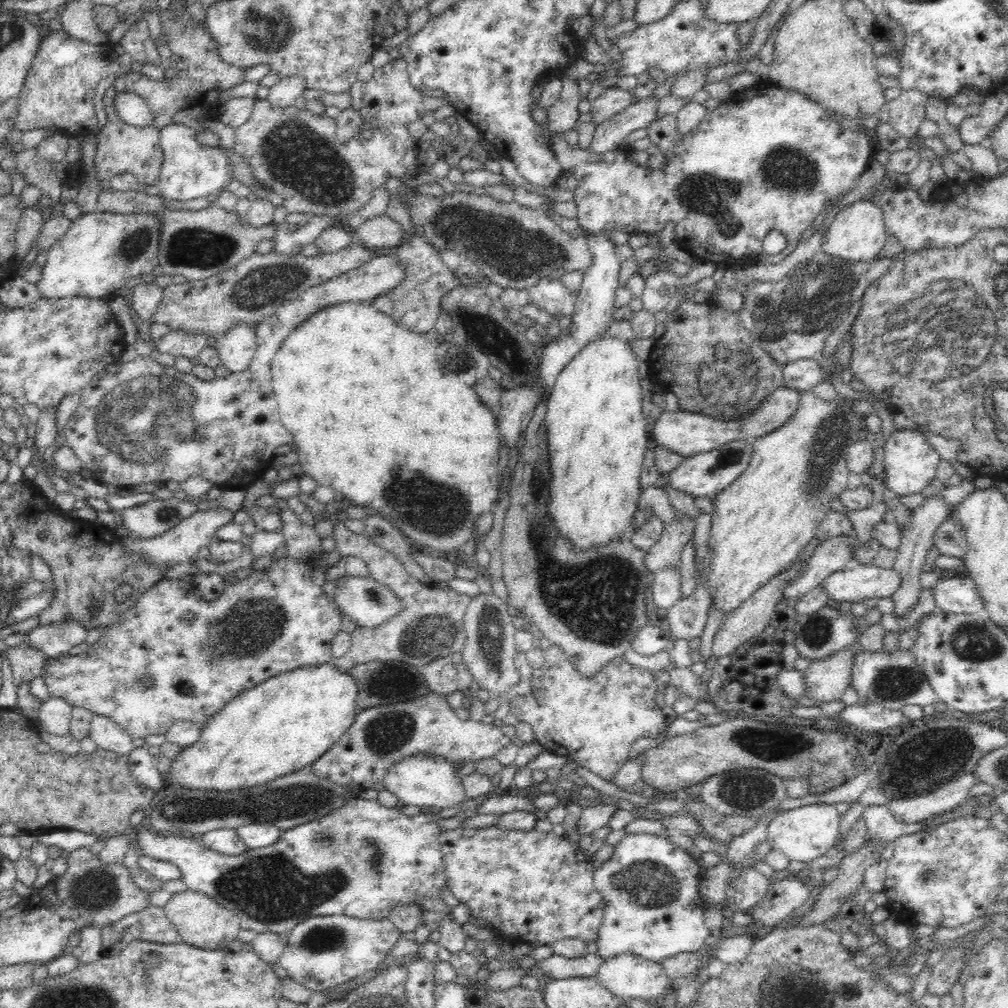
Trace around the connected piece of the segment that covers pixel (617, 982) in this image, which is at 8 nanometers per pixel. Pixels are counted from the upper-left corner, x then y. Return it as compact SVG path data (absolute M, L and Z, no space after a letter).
M619 954L603 961L595 975L597 982L623 999L657 999L670 980L661 963L634 954Z

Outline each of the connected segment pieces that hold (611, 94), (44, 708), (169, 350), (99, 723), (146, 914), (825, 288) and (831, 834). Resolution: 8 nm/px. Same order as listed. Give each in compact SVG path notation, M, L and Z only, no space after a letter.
M613 83L607 85L604 93L591 102L590 123L602 124L611 116L622 112L632 102L632 91L622 90Z
M49 696L41 704L37 716L38 724L44 726L46 731L54 736L68 735L71 725L71 707L64 699Z
M182 330L170 331L154 343L156 351L160 353L169 354L174 358L186 358L193 362L208 345L207 336L204 333L190 335Z
M93 713L90 720L89 736L98 745L98 749L127 755L135 746L133 738L122 730L111 718Z
M149 905L142 911L124 916L116 923L106 924L101 928L102 956L116 956L123 951L128 944L135 940L144 940L160 944L174 944L180 942L177 928L170 923L163 908Z
M819 250L809 260L796 264L781 280L750 282L743 295L742 308L738 310L741 323L777 363L784 366L806 358L816 360L823 369L826 381L836 389L837 398L869 400L870 394L855 392L843 382L841 373L832 371L831 361L823 356L822 350L826 338L848 318L848 311L854 302L861 299L866 289L895 260L894 256L885 256L873 261L852 262Z
M822 802L806 804L784 814L778 813L767 825L767 841L773 849L783 852L788 861L809 863L840 843L839 817L835 805Z

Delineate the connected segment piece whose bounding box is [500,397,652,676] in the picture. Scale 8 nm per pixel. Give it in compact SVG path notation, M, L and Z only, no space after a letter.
M548 397L534 406L532 419L524 430L524 445L521 449L521 454L517 458L515 472L511 479L510 506L504 516L503 533L501 539L501 560L503 568L502 579L508 591L506 603L510 606L512 612L529 618L531 625L536 626L542 633L542 637L548 639L552 646L560 647L565 655L570 659L570 662L576 667L576 670L584 676L592 676L596 674L602 664L610 662L612 658L623 656L628 648L631 648L630 643L634 639L637 632L645 627L646 624L646 590L652 585L652 577L648 574L648 569L644 567L644 556L646 551L634 547L630 540L618 540L609 542L607 546L598 546L598 548L576 548L569 538L561 534L560 530L555 527L552 517L549 515L548 502L550 502L550 482L552 478L551 464L549 463L549 442L548 428L546 425L546 410Z

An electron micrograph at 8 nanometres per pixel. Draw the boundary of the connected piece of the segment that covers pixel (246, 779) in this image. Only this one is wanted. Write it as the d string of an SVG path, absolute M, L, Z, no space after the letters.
M332 660L280 672L236 695L222 710L212 715L202 725L201 737L194 744L182 748L171 761L170 778L174 784L184 788L230 792L300 771L336 744L350 728L357 713L357 696L355 677L346 670L340 670Z

